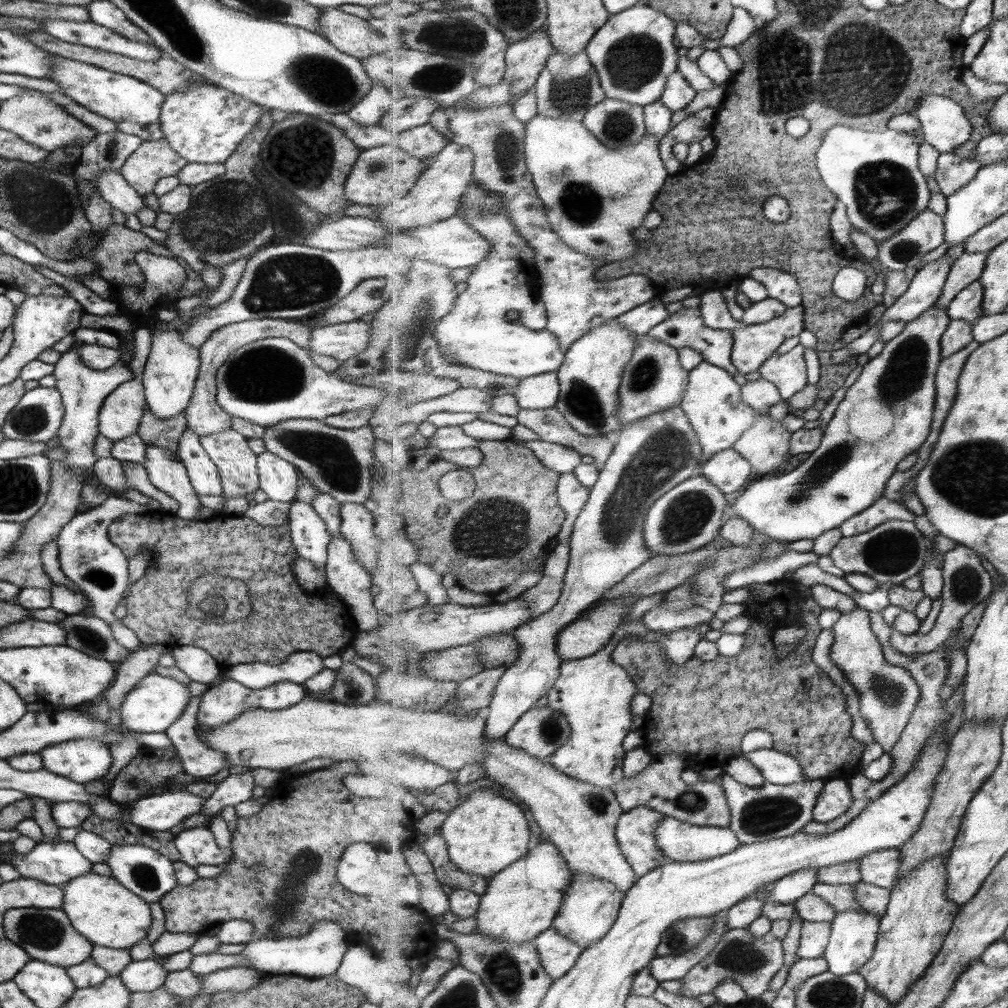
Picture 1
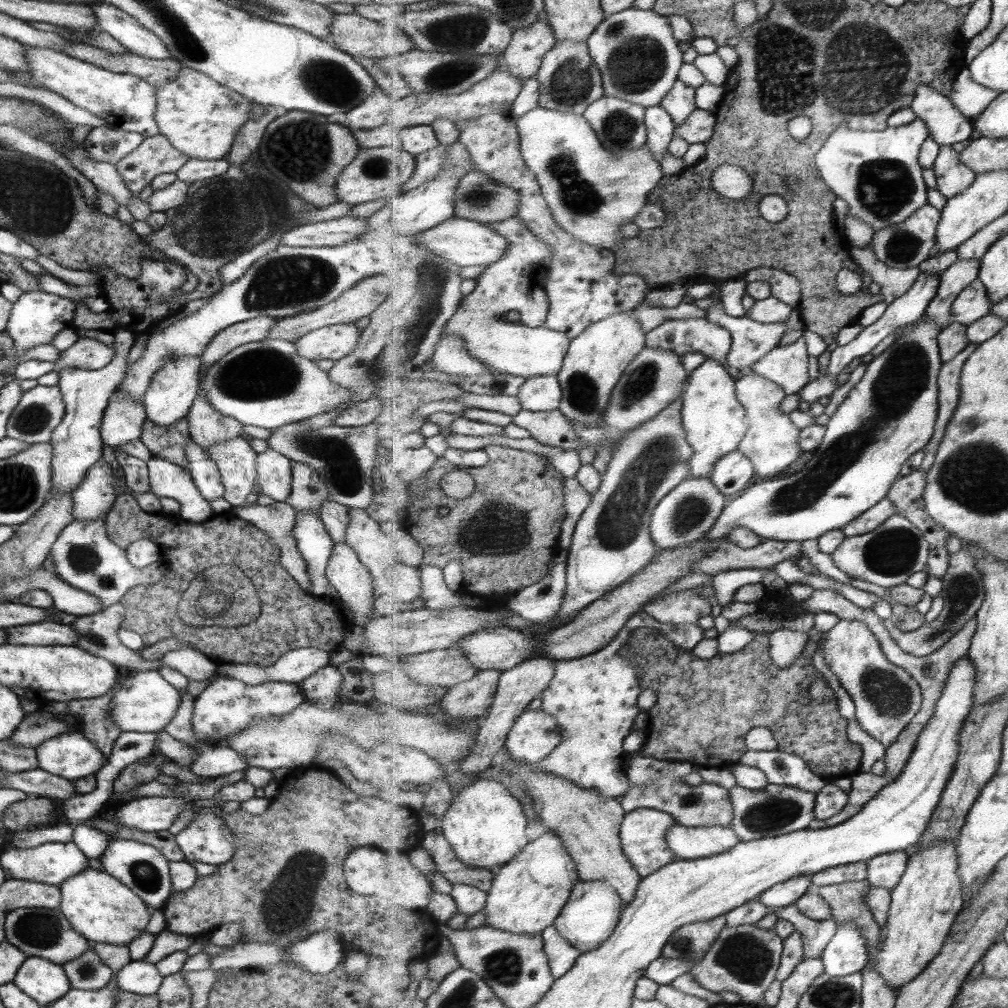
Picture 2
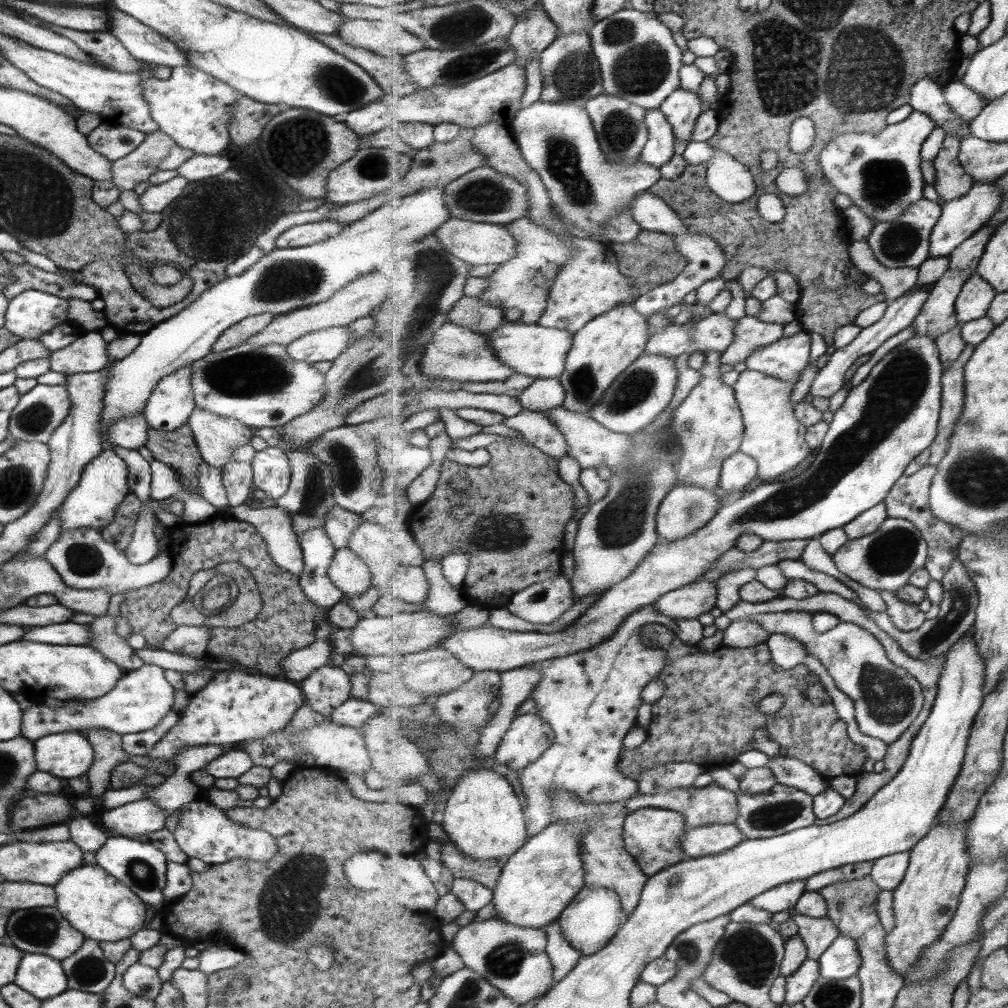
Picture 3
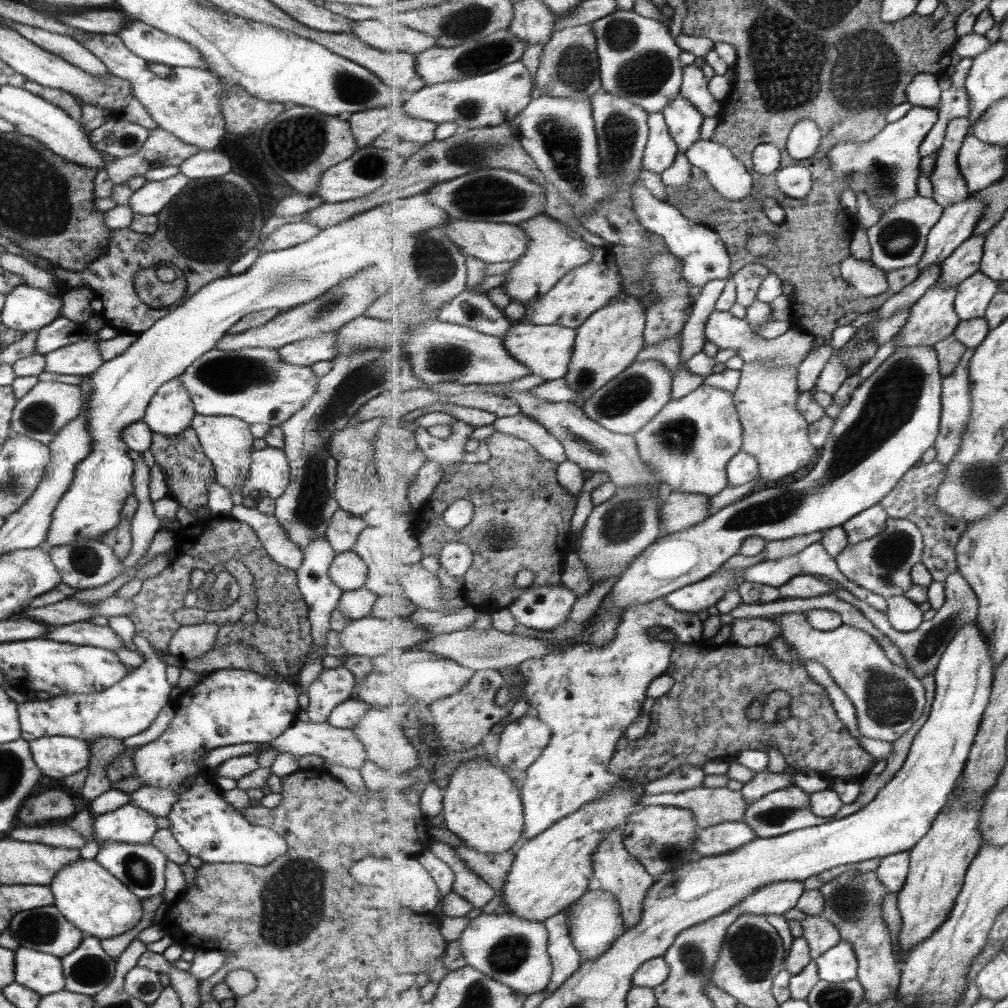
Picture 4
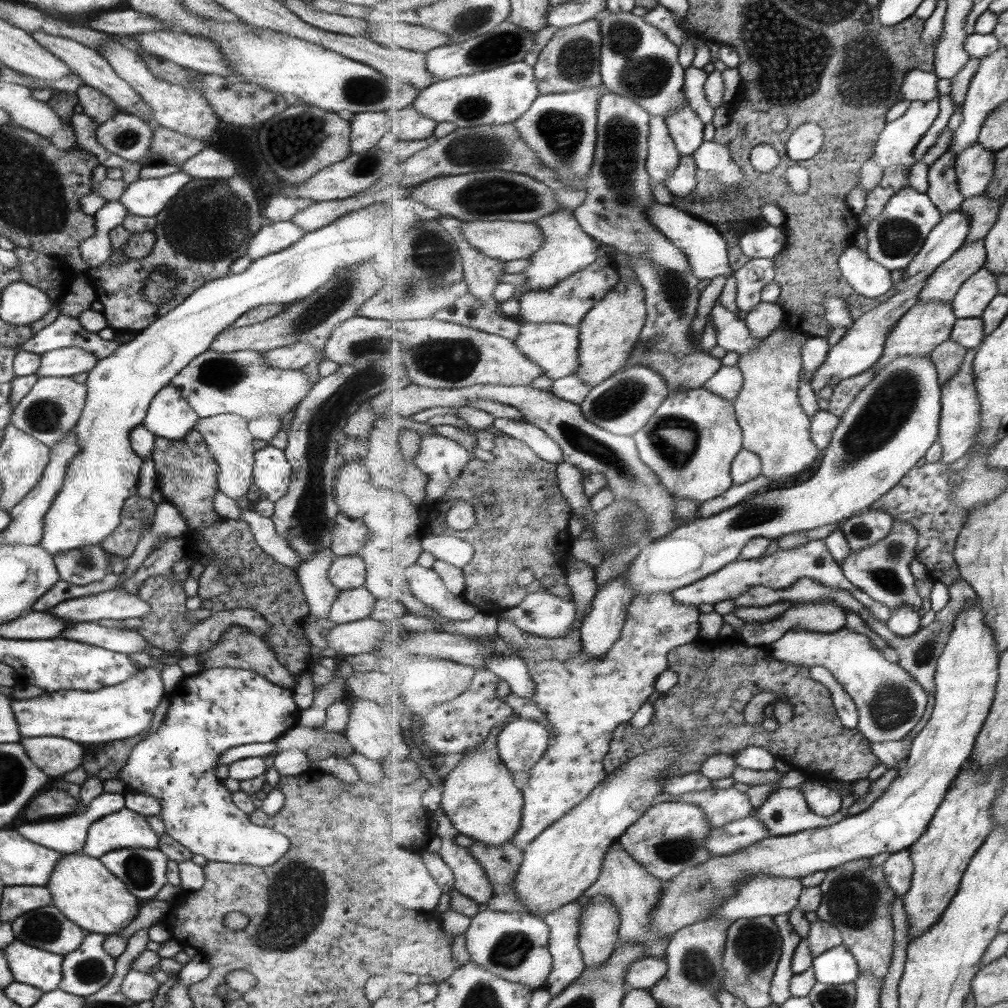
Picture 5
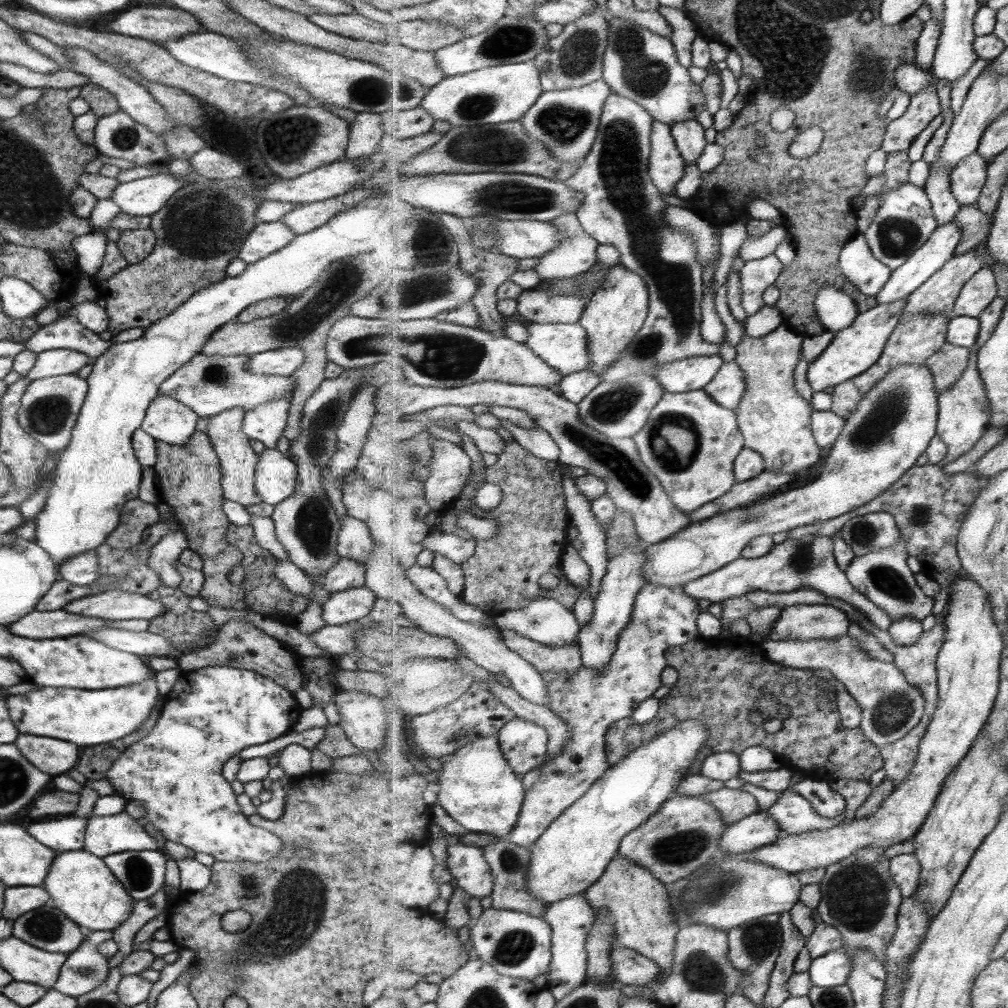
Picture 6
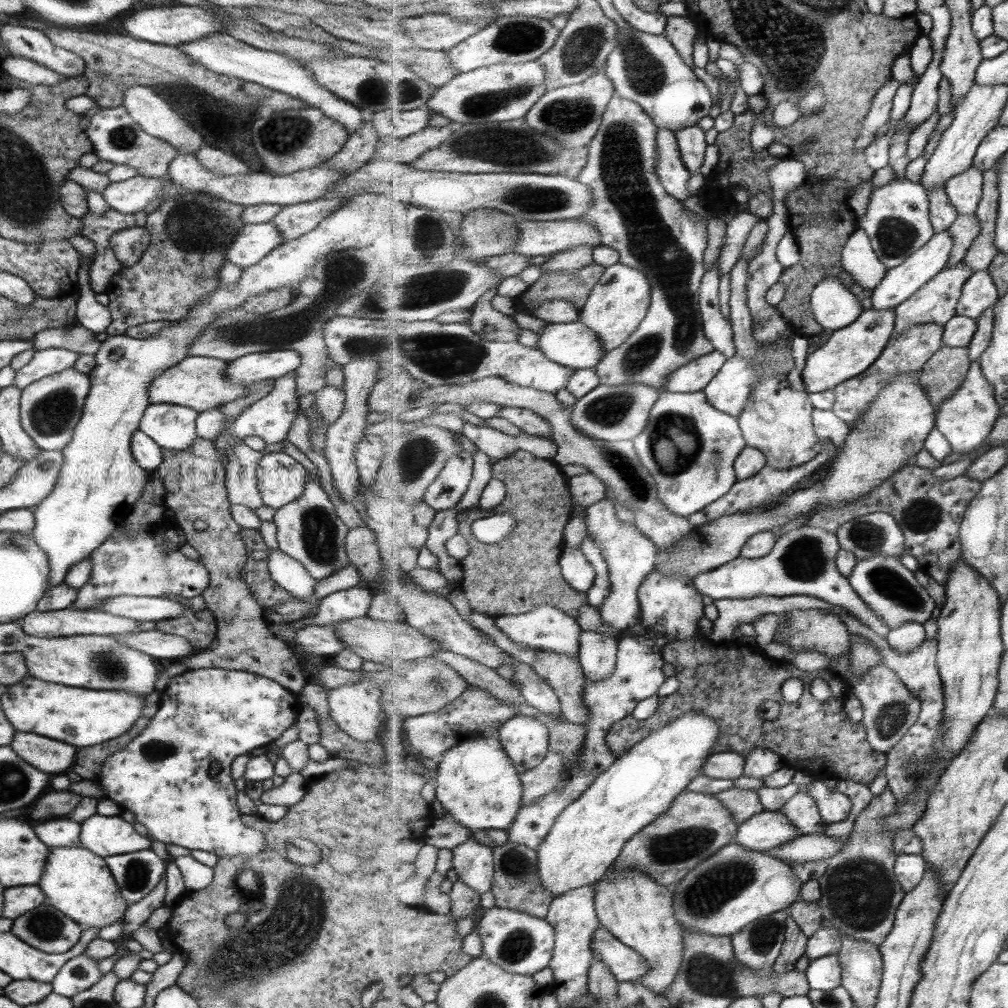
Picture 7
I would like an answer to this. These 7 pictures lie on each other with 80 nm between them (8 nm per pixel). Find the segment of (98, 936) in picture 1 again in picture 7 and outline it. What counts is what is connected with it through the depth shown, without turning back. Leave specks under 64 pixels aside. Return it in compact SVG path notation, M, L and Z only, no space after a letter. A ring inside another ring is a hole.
M81 846L69 848L50 848L46 863L37 886L45 894L45 903L62 912L67 918L80 925L82 928L103 928L118 920L122 920L125 909L128 907L126 900L120 895L119 887L108 871L106 862L95 853L89 852Z

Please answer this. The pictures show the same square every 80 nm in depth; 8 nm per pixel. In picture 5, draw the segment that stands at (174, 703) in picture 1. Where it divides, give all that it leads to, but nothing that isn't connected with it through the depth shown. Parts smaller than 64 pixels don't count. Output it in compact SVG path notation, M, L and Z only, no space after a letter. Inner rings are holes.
M142 667L135 676L114 686L93 692L51 692L31 700L15 700L11 703L11 710L22 738L59 736L75 740L79 744L95 744L138 736L148 728L150 721L155 717L155 707L165 700L159 668Z

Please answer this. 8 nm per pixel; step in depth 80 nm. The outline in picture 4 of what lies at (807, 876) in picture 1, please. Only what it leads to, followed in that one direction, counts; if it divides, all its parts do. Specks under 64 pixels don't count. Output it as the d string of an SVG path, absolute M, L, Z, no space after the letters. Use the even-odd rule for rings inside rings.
M804 881L773 883L742 900L733 910L739 909L742 914L751 915L783 915L798 905L806 889Z

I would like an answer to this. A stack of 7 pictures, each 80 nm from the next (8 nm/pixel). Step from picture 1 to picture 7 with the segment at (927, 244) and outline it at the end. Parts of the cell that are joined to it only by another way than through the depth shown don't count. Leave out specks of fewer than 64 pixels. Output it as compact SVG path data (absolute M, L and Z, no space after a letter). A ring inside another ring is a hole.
M893 180L885 186L873 190L868 211L858 217L858 226L863 227L872 242L877 256L889 269L903 264L914 252L923 248L936 233L930 219L930 199L927 189L922 184L915 184L912 180Z

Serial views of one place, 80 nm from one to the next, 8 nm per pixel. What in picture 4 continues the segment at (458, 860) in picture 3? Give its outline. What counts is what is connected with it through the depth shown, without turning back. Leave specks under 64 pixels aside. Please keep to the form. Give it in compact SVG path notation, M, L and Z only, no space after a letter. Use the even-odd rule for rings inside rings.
M463 844L456 847L456 851L458 856L461 856L470 868L474 869L474 872L487 881L487 884L493 886L497 892L503 892L502 888L506 886L507 875L514 867L516 853L513 849L501 854L485 854L479 852L476 847Z

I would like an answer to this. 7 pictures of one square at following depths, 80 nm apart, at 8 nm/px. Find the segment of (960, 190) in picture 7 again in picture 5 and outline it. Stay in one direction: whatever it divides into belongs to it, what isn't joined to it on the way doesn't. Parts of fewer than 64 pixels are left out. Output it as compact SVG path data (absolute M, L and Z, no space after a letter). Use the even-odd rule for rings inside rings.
M981 143L968 148L955 158L959 190L964 200L983 195L996 169L996 152L988 151Z

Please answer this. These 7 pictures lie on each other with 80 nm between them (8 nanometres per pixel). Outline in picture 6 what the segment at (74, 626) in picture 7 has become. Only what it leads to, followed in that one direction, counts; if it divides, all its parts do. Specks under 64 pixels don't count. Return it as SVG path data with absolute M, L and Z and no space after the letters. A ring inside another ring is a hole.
M60 609L52 612L35 612L35 610L33 610L33 612L29 612L29 614L23 616L19 621L6 625L6 627L9 632L15 632L15 634L23 636L23 638L59 638L79 635L82 634L83 631L104 629L106 627L105 622L111 621L65 613Z

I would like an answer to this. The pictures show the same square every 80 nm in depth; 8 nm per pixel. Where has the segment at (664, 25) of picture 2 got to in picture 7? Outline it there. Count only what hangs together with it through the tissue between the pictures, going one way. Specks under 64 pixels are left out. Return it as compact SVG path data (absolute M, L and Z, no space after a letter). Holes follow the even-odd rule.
M633 26L619 27L618 45L611 52L604 72L613 81L617 90L616 95L637 102L647 111L651 120L654 120L654 124L674 133L698 125L699 120L710 115L712 106L717 102L713 101L710 88L691 69L691 66L686 64L684 58L679 55L678 49L664 34L643 32Z

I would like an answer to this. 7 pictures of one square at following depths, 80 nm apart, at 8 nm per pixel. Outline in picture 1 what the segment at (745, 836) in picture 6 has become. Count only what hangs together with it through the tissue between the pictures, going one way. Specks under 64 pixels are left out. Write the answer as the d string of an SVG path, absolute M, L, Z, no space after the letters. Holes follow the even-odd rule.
M673 816L663 818L656 828L658 847L667 857L675 862L703 862L711 860L737 850L742 841L730 828L697 826L687 822L681 822Z

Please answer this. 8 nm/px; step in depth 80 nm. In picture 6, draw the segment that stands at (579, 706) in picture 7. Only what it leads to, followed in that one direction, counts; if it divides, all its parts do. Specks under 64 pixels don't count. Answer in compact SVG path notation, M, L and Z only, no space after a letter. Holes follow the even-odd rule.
M501 628L504 643L528 660L539 670L539 673L553 672L573 676L583 668L582 652L579 642L563 646L549 646L523 636L515 630Z

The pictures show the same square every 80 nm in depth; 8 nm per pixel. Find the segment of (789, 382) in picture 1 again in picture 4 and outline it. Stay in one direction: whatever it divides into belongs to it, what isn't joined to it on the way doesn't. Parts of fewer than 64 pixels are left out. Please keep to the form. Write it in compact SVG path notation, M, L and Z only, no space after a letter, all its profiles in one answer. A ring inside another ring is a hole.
M714 310L707 321L705 327L705 337L707 341L714 342L720 349L735 349L735 354L738 355L744 363L759 364L766 362L774 366L800 366L805 360L811 349L814 347L816 338L811 333L806 333L795 329L787 330L783 336L771 340L763 339L755 335L755 330L750 322L745 318L737 318L731 314L731 311Z

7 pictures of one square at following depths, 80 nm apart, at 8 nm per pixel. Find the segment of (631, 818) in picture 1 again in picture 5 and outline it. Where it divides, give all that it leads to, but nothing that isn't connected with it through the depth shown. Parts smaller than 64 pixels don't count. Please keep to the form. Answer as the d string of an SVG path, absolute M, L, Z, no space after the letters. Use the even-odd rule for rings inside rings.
M663 802L650 809L618 841L651 874L666 881L681 874L686 868L706 863L716 856L707 850L706 842L713 826L700 806L688 802Z

